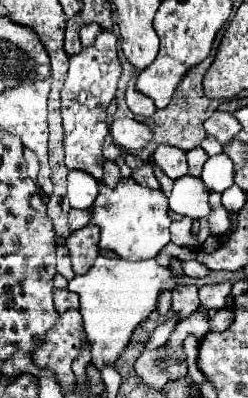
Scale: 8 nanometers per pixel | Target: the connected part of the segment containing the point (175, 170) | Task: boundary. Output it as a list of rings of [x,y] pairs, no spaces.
[[[158,145],[156,151],[152,153],[154,163],[170,177],[170,179],[180,179],[186,175],[186,153],[178,151],[176,147],[166,147],[166,145]]]

